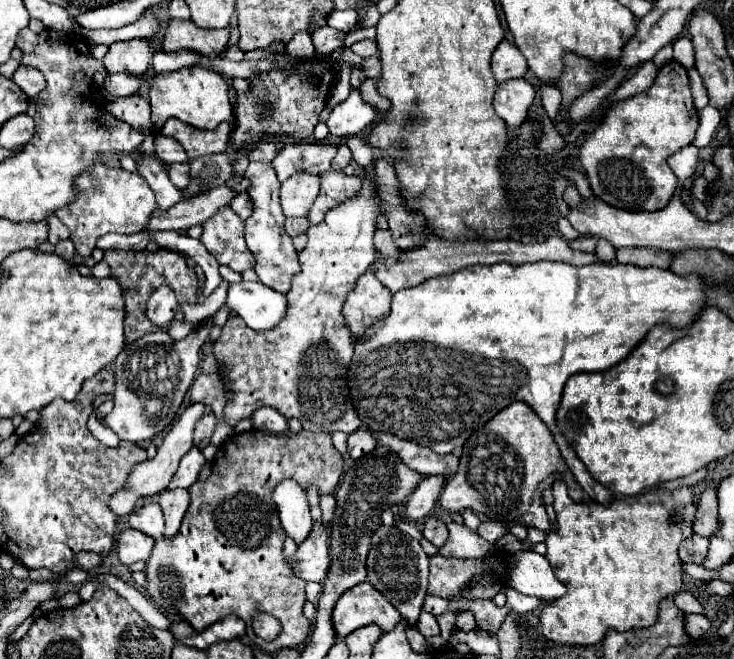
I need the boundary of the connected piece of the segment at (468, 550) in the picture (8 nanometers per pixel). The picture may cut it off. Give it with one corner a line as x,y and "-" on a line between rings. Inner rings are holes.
455,521
447,523
447,529
449,529
449,539
439,549
439,553
443,557
461,557
461,559
475,557
475,559
479,559
479,557
493,553
493,545
487,543
477,531
471,531
469,527
459,525

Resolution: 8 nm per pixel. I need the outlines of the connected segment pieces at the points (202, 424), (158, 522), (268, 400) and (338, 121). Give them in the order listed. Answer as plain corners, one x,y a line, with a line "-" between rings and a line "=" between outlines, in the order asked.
213,413
203,415
203,419
195,427
195,443
199,443
199,441
211,441
211,435
213,435
215,427
217,427
217,417
=
149,503
149,505
143,505
139,511
133,511
129,515
127,523
129,523
129,527
139,529
141,533
145,533
153,539
163,537
165,521
163,521
163,511
157,503
=
375,165
365,167
361,191
331,211
325,213
325,219
319,225
309,227
307,231
307,247
299,253
301,271
293,275
291,289
287,293
287,315
277,329
257,333
251,331
243,319
235,317
223,325
223,333
215,343
215,357
219,361
219,373
225,377
225,393
229,403
225,405
225,423
235,427
239,419
251,417
251,413
259,407
273,407
281,415
297,417
303,423
303,429
309,431
325,431
325,433
353,433
359,429
361,421
353,411
347,387
347,365
353,355
351,331
345,327
345,319
341,315
341,307
345,303
347,293
353,289
353,283
359,275
363,275
369,265
375,263
377,251
373,245
373,235
377,231
379,217
387,217
383,209
383,199
373,183
=
351,89
349,97
337,103
327,119
329,133
335,137
351,137
361,133
365,127
377,123
381,113
363,101
359,89

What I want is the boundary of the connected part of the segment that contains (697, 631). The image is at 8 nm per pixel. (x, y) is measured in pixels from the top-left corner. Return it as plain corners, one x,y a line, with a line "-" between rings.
695,613
687,615
687,621
685,621
685,631
687,631
693,639
701,637
705,631
709,631
709,627
711,627
711,623
709,623
709,619
707,619
705,615
695,615

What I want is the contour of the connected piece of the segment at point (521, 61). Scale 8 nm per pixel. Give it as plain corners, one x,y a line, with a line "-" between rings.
503,39
493,53
491,69
493,69
497,83
505,83
509,79
523,77
525,71
527,71
527,61
513,43

